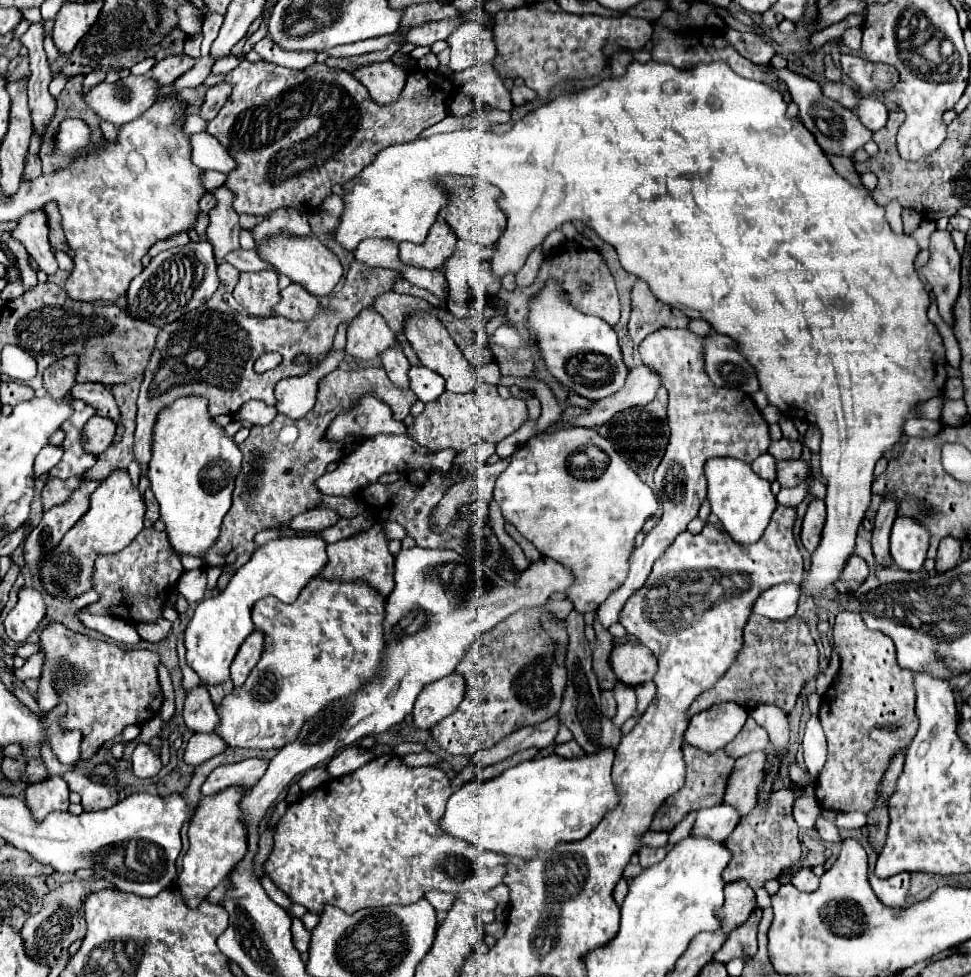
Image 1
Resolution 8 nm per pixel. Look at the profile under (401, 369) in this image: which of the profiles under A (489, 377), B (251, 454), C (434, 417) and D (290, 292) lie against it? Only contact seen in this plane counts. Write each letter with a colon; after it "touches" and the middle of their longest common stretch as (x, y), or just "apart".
A: apart
B: touches (391, 380)
C: apart
D: apart

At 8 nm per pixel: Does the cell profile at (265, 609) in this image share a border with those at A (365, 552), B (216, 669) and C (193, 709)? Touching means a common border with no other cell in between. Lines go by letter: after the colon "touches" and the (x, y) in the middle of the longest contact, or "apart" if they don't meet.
A: touches (355, 579)
B: touches (279, 599)
C: touches (219, 719)

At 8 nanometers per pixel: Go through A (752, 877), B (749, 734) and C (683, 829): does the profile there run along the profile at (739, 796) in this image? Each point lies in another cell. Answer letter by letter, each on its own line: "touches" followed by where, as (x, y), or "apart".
A: touches (751, 810)
B: touches (750, 752)
C: apart

